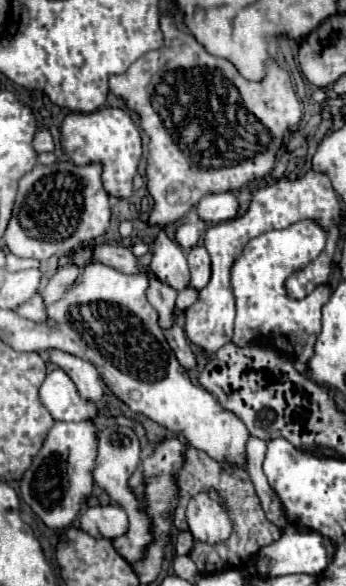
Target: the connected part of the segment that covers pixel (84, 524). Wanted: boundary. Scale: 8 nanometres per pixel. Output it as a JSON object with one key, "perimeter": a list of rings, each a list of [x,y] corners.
{"perimeter":[[[93,506],[81,516],[81,530],[93,538],[119,538],[127,532],[129,522],[121,506]]]}

